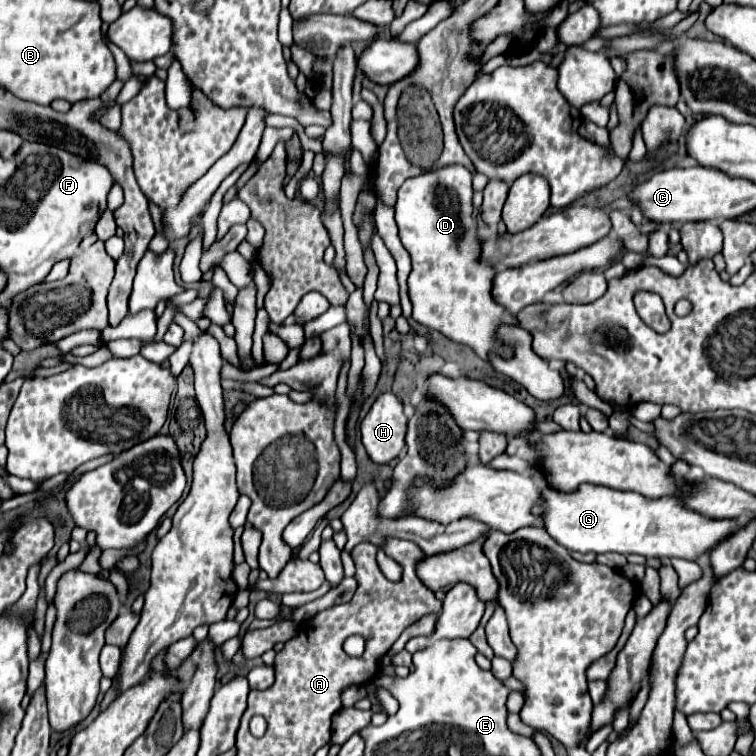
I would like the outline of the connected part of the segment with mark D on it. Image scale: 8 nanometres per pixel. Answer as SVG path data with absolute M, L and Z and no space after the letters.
M446 165L442 169L420 173L418 177L406 179L406 183L398 189L396 201L396 225L400 231L400 241L404 249L412 257L412 273L408 277L408 295L414 307L414 319L434 331L440 331L448 339L470 347L480 359L490 363L490 355L498 355L502 359L514 357L514 347L504 343L498 337L500 325L518 325L518 319L502 305L496 305L490 295L490 287L494 281L494 265L486 265L482 257L478 257L478 235L474 223L474 207L472 207L472 173L464 165Z

